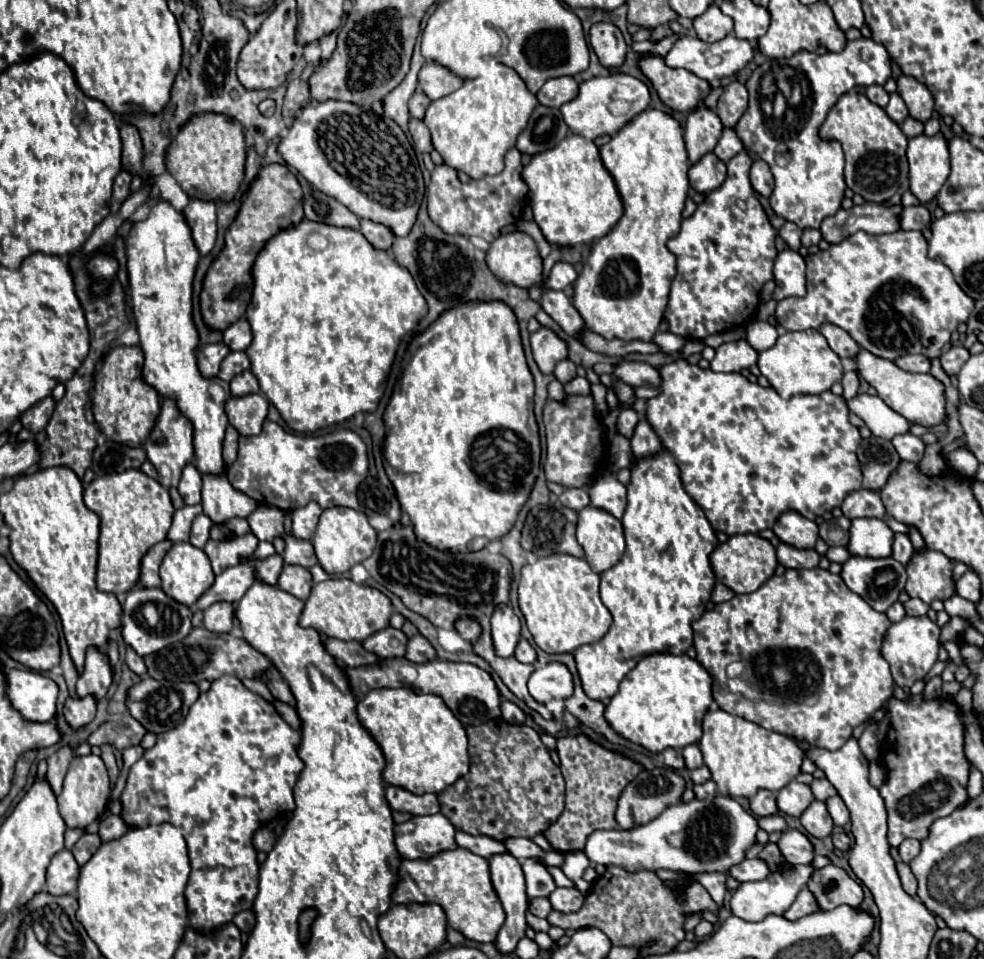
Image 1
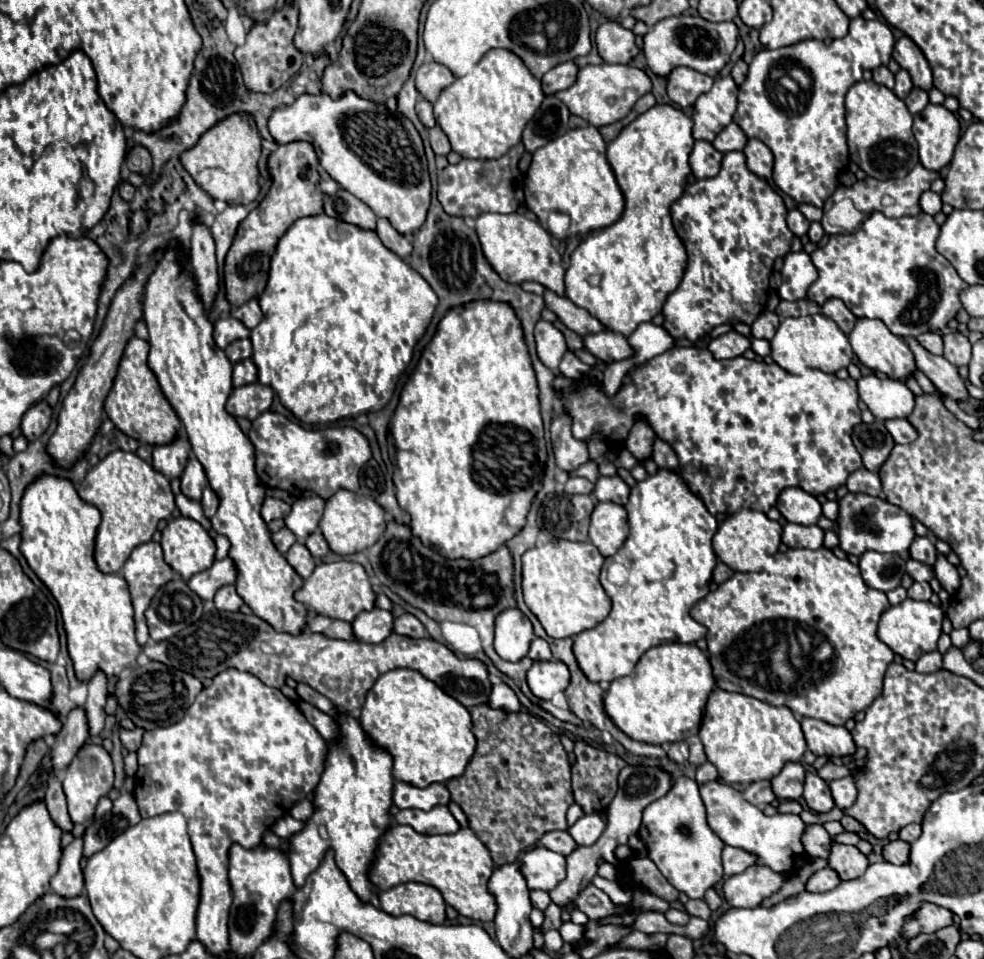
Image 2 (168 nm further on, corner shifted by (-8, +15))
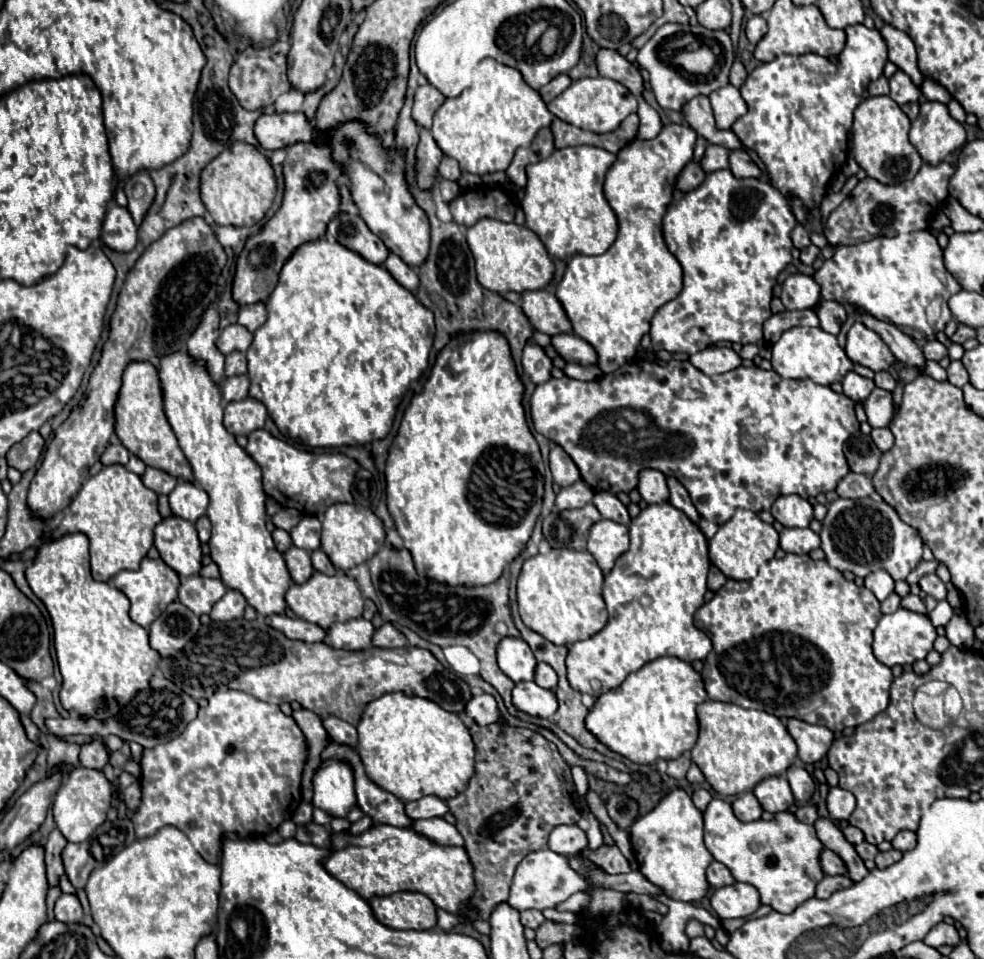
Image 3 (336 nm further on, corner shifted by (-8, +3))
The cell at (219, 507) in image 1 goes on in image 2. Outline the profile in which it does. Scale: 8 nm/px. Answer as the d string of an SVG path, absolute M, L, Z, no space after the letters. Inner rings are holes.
M207 486L207 488L203 490L201 504L203 504L203 512L205 512L205 516L211 518L211 516L217 512L217 508L219 508L219 494L217 494L213 488Z

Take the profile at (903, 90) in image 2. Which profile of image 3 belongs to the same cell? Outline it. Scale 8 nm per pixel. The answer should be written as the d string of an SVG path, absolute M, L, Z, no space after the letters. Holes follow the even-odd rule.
M897 70L891 78L889 78L889 86L891 86L891 98L903 106L907 102L919 102L923 92L919 86L913 84L913 80L903 72L903 70Z

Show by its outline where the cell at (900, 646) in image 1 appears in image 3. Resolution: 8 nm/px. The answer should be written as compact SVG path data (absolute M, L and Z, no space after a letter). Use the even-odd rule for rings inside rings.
M899 608L893 614L881 616L881 620L873 632L873 654L881 664L885 664L889 668L893 668L895 664L899 664L899 666L913 664L915 660L923 660L927 656L927 652L933 648L935 638L937 638L937 632L935 632L935 626L931 624L929 616Z

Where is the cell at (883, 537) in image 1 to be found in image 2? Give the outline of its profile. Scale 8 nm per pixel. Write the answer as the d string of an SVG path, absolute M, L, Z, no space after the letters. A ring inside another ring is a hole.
M851 492L839 500L839 510L841 512L837 518L839 526L837 534L839 534L839 548L843 552L861 556L867 550L875 550L875 552L893 552L905 560L909 558L909 544L913 542L915 532L913 532L913 520L907 512L889 504L887 500Z

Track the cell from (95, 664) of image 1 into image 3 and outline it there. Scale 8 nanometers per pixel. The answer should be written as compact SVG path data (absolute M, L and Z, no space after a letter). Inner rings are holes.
M95 740L91 744L81 746L81 754L79 754L81 766L85 768L93 768L93 770L103 770L105 764L109 762L109 756L101 744L101 740Z

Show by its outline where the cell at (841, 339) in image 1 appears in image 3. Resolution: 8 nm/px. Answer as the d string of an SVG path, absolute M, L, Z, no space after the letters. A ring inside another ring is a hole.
M821 300L821 302L817 304L817 310L815 310L815 312L817 312L817 318L819 318L819 322L821 322L821 328L823 328L825 332L837 336L839 330L841 330L841 324L843 324L845 318L847 318L843 304L839 304L839 302L835 302L835 300Z

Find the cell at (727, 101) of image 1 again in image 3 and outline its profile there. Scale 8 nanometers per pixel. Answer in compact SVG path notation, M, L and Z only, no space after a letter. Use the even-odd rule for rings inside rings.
M735 60L735 64L731 66L729 82L731 82L735 88L739 88L739 86L745 82L745 78L747 78L747 70L745 70L745 66L743 66L739 60Z

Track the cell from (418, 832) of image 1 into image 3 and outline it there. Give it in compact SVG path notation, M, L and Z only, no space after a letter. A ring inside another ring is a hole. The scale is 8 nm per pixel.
M435 818L435 820L417 820L411 826L415 832L427 836L429 840L443 844L443 846L463 846L463 838L457 832L455 826L451 826L449 822L445 822L443 818Z

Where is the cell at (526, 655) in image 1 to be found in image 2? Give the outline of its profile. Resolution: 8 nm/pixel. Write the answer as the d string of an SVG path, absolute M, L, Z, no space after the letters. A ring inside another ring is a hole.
M533 638L531 642L531 648L529 648L529 654L527 654L531 660L551 660L551 648L549 644L543 640L543 638Z

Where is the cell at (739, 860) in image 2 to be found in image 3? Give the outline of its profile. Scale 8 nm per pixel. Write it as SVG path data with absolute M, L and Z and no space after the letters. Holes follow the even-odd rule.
M711 862L709 868L707 868L707 882L713 886L713 888L721 888L721 886L729 886L735 882L735 878L731 876L731 872L719 864L719 862Z

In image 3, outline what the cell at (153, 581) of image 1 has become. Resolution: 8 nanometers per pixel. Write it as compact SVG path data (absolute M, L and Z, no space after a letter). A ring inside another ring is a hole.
M143 558L139 570L135 570L135 572L129 572L129 570L117 572L113 576L113 584L129 598L129 602L131 602L131 610L129 610L131 620L137 622L143 628L149 628L151 622L159 618L159 612L163 612L163 608L167 608L167 604L177 600L179 574L173 568L169 568L161 558L157 558L157 560Z

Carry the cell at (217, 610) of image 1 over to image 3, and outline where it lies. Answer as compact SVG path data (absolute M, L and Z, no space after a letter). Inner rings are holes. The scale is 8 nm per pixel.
M227 590L225 596L213 606L211 610L211 618L213 620L235 620L235 618L241 618L243 612L245 612L245 598L241 592L235 592L235 590Z

